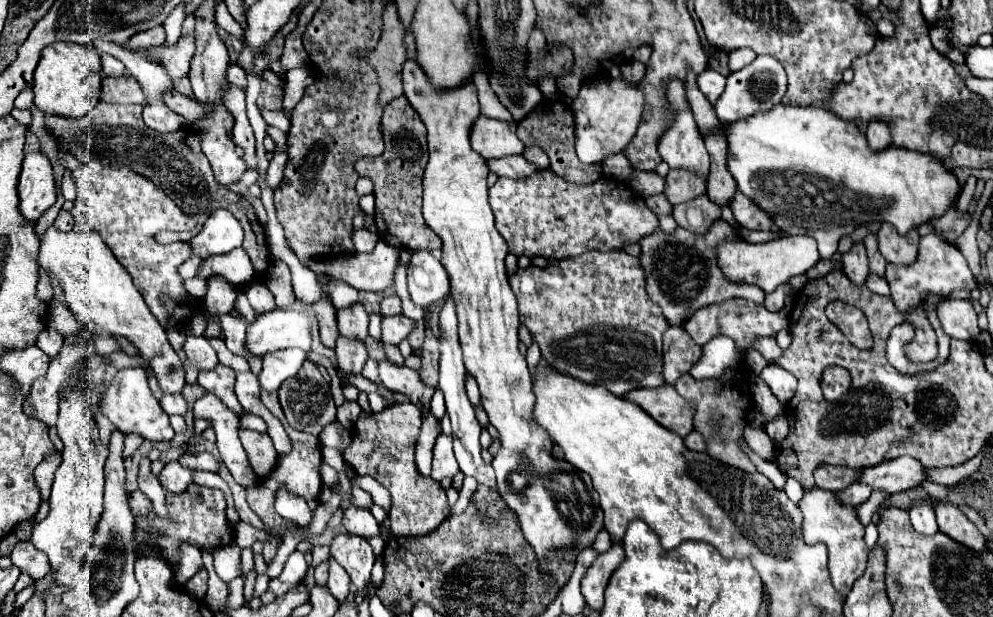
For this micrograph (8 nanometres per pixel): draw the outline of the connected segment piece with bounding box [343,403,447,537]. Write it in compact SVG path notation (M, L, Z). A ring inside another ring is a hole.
M413 403L391 405L391 407L385 407L385 411L381 411L381 413L361 413L361 417L357 419L357 423L353 427L353 441L343 451L343 459L353 467L353 471L357 475L369 475L369 477L377 479L391 493L393 507L389 511L389 519L391 519L391 531L397 537L427 535L435 527L439 527L439 523L443 523L443 519L445 519L445 515L443 515L443 509L447 509L445 489L441 487L439 481L435 481L431 477L423 477L415 465L415 441L419 435L421 421L423 421L423 413Z

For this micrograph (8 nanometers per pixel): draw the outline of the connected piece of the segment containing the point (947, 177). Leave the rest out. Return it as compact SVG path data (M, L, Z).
M777 105L769 111L759 111L749 119L741 119L739 123L723 125L723 131L729 141L727 165L737 181L739 191L767 211L783 233L811 235L819 245L821 259L831 259L837 251L839 239L849 235L857 225L887 221L895 225L901 235L905 235L911 227L941 217L961 191L955 175L947 171L939 159L895 147L871 153L861 129L845 123L821 107L791 109L789 105Z

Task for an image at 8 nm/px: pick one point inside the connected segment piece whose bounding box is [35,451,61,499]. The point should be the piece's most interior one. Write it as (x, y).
(44, 473)

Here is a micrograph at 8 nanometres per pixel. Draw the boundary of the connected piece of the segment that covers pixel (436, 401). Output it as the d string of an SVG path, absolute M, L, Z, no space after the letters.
M435 389L435 395L431 399L431 413L441 419L445 415L445 407L443 407L443 393L439 389Z

